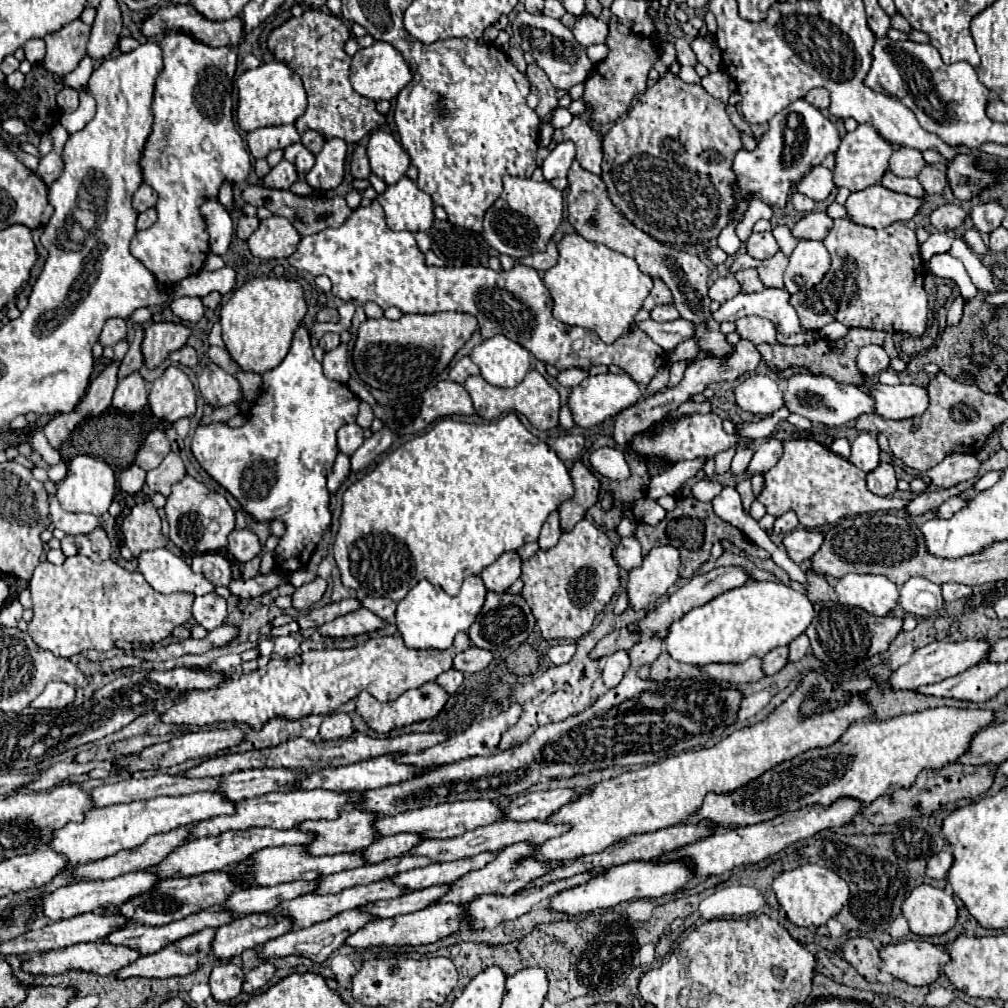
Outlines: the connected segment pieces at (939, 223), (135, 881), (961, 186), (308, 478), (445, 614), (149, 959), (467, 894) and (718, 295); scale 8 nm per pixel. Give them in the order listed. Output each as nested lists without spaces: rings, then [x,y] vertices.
[[[943,205],[939,209],[935,209],[931,213],[931,225],[937,229],[937,231],[951,231],[951,229],[957,229],[963,219],[965,219],[965,209],[963,207],[957,207],[957,205]]]
[[[135,871],[135,873],[127,873],[123,877],[115,877],[107,881],[75,881],[43,897],[43,917],[47,917],[49,921],[61,921],[61,919],[75,917],[89,911],[103,911],[109,907],[119,907],[123,905],[123,901],[131,901],[131,897],[137,897],[139,893],[149,893],[159,881],[161,877],[149,871]]]
[[[961,153],[955,157],[955,161],[947,167],[947,179],[951,183],[951,189],[957,199],[967,201],[975,193],[979,193],[983,187],[993,183],[991,173],[981,173],[975,165],[971,155]]]
[[[305,325],[297,327],[291,349],[287,357],[275,369],[263,373],[263,391],[255,405],[251,407],[249,421],[239,428],[231,428],[225,422],[199,425],[196,428],[191,451],[201,463],[201,467],[223,485],[245,511],[249,511],[255,519],[283,519],[285,535],[279,541],[274,555],[277,567],[287,573],[303,569],[317,545],[321,543],[327,527],[331,525],[331,493],[327,489],[327,475],[335,463],[339,453],[335,445],[335,437],[339,427],[345,423],[353,423],[357,417],[359,399],[349,391],[347,385],[331,381],[325,377],[323,367],[315,361],[309,331]]]
[[[479,575],[465,579],[459,595],[451,597],[441,587],[431,585],[429,581],[419,581],[403,601],[397,603],[397,629],[411,649],[449,649],[459,631],[467,631],[475,617],[479,615],[487,589]]]
[[[207,927],[199,933],[193,933],[181,941],[167,945],[165,949],[141,955],[131,965],[123,967],[117,977],[183,977],[195,973],[201,967],[201,961],[211,955],[211,941],[215,939],[215,929]]]
[[[523,841],[519,845],[511,845],[503,851],[499,851],[499,855],[485,865],[479,871],[471,871],[465,877],[457,879],[451,885],[451,891],[441,899],[441,901],[451,901],[451,903],[469,903],[475,897],[483,895],[483,893],[501,893],[501,895],[511,895],[519,889],[523,889],[527,883],[543,877],[543,873],[551,873],[551,869],[561,867],[565,861],[547,861],[547,865],[543,865],[543,861],[535,861],[535,857],[531,857],[531,853],[535,853],[537,845],[531,845],[529,841]]]
[[[727,275],[727,277],[721,277],[717,279],[711,289],[709,289],[709,297],[713,301],[719,301],[719,303],[725,303],[727,299],[735,297],[737,293],[741,291],[741,285],[737,283],[737,279],[733,275]]]

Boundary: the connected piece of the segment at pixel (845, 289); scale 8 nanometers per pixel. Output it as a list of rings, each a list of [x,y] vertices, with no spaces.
[[[835,219],[833,229],[825,237],[825,247],[831,255],[831,269],[819,285],[807,291],[791,295],[791,305],[797,309],[801,325],[807,329],[821,329],[831,319],[843,323],[845,327],[867,327],[889,333],[907,333],[911,337],[921,337],[927,329],[927,293],[923,289],[925,267],[919,253],[919,243],[915,231],[905,223],[893,223],[885,229],[871,229],[855,225],[851,219]]]

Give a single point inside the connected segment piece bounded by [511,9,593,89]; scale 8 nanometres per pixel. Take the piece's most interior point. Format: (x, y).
(566, 63)

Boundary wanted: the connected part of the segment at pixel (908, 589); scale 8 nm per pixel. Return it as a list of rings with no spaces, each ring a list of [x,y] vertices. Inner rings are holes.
[[[911,577],[901,587],[899,603],[911,615],[931,617],[931,615],[935,615],[943,609],[941,585],[937,585],[933,581],[927,581],[925,577]]]

